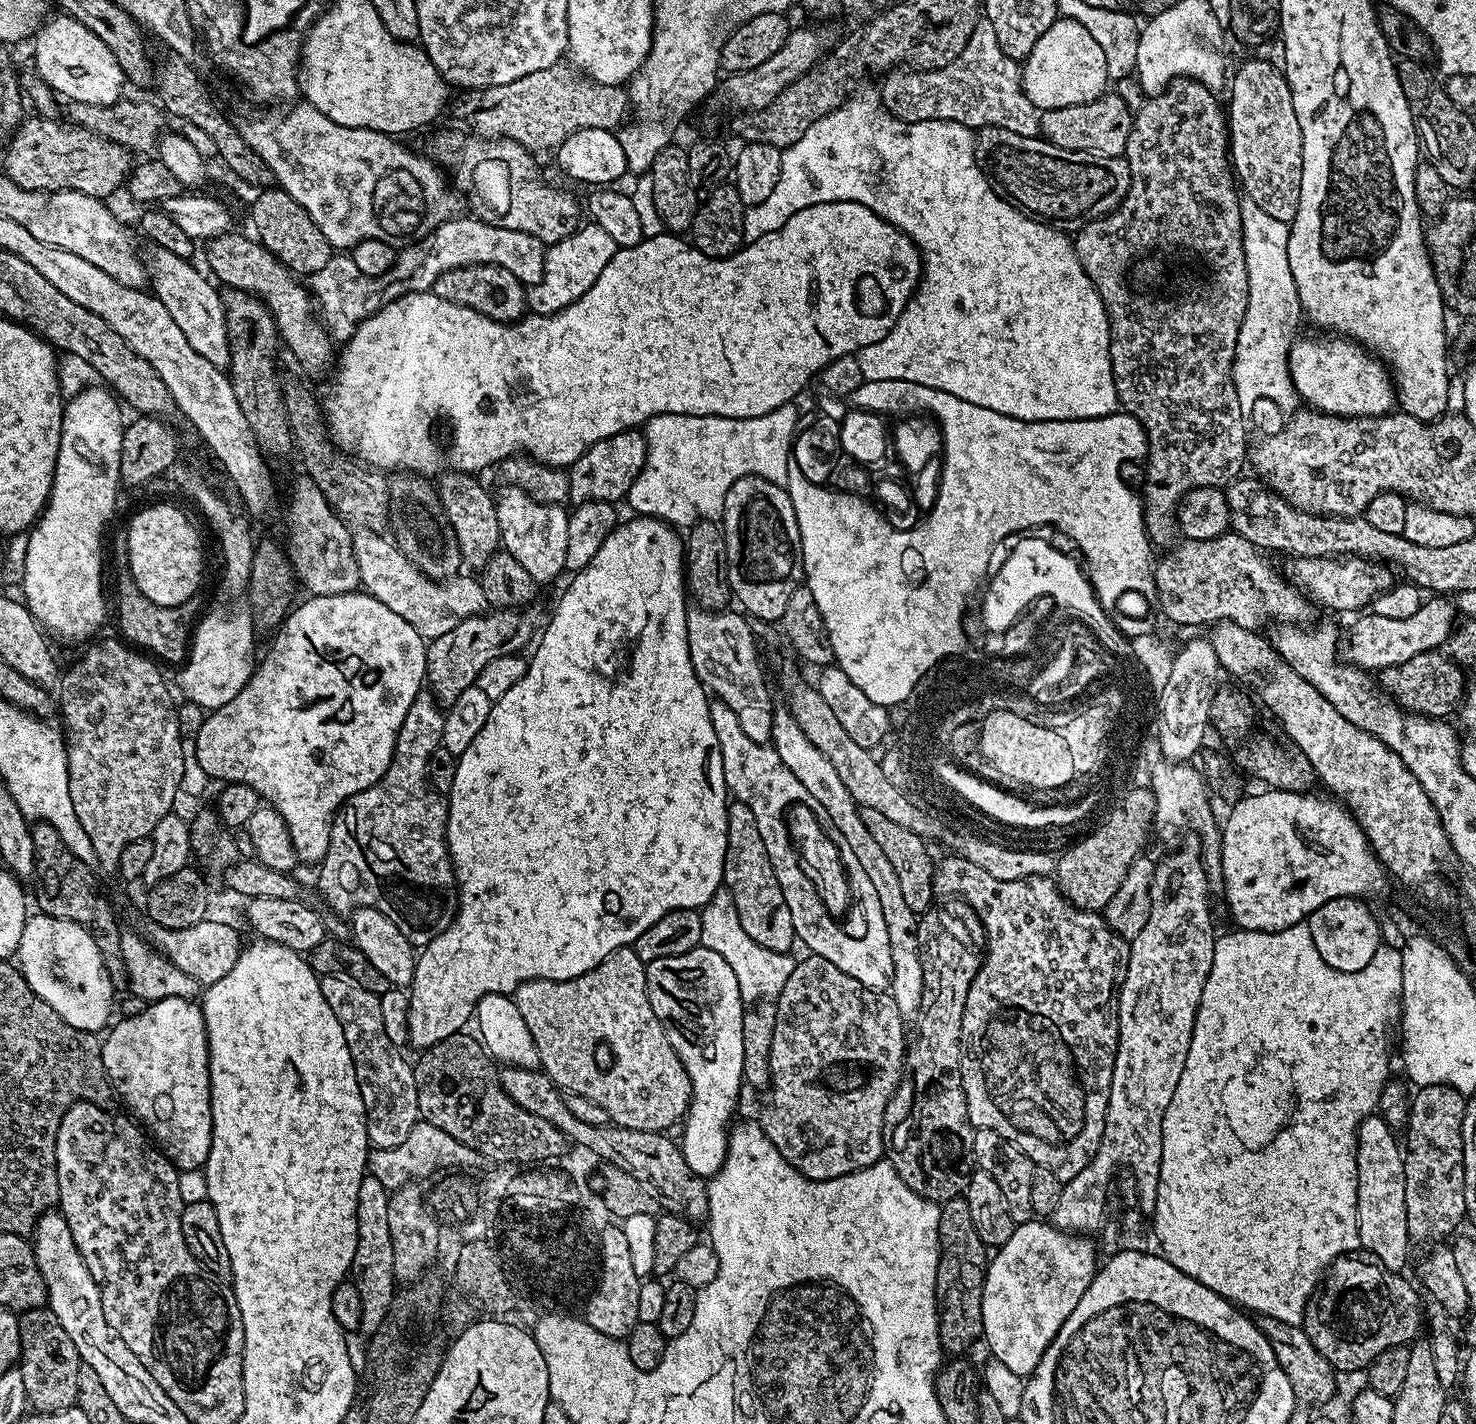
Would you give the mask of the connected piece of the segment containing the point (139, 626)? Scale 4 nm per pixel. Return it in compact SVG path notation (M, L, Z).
M120 530L116 533L113 540L110 540L110 564L114 566L114 584L116 586L116 604L114 600L114 612L118 614L118 626L121 630L121 637L135 647L154 655L159 661L166 660L168 662L181 663L186 656L190 639L192 636L192 625L195 621L194 616L202 608L202 596L195 595L186 602L174 607L158 606L157 603L152 603L150 598L146 598L144 594L137 588L137 583L134 582L133 572L130 570L129 558L129 536L127 531Z

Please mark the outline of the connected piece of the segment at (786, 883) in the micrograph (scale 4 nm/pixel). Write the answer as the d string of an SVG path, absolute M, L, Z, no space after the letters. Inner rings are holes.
M713 699L708 709L710 722L714 722L714 734L718 734L724 781L729 793L753 811L754 822L766 846L774 877L778 878L783 897L790 908L795 939L800 944L804 943L811 955L826 958L826 962L834 962L838 970L846 970L850 978L858 978L862 986L877 990L891 989L894 958L890 958L890 938L884 940L884 932L872 932L868 940L848 940L851 931L840 929L840 924L824 909L814 886L803 872L797 849L788 835L785 812L789 805L802 802L814 811L818 801L810 794L810 790L806 790L806 786L802 786L802 782L798 782L798 778L794 778L775 748L754 742L754 738L746 738L746 734L742 734L742 726L730 706Z

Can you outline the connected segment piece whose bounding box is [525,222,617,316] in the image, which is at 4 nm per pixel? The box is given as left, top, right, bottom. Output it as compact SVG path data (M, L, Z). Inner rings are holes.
M588 222L567 238L551 244L545 249L543 278L525 289L525 305L533 315L549 316L577 301L594 286L598 274L616 253L616 240L608 231L597 224Z

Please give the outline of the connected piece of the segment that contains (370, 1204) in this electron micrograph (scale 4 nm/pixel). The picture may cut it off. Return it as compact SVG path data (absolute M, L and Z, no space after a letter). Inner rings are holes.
M365 1175L362 1186L358 1186L358 1250L354 1250L351 1279L358 1286L362 1298L362 1324L360 1332L371 1334L382 1326L390 1310L392 1300L398 1291L398 1281L394 1274L394 1242L390 1242L388 1224L388 1201L390 1191L378 1182L378 1178Z

